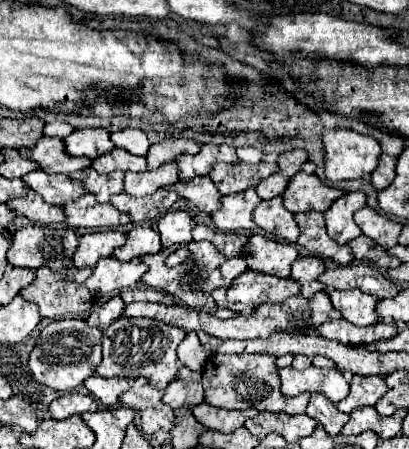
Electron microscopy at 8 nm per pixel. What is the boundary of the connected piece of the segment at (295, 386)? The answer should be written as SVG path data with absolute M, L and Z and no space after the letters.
M282 368L280 372L282 380L282 394L284 396L298 396L302 392L320 392L328 396L332 402L340 402L348 394L348 380L342 376L340 370L330 368Z

